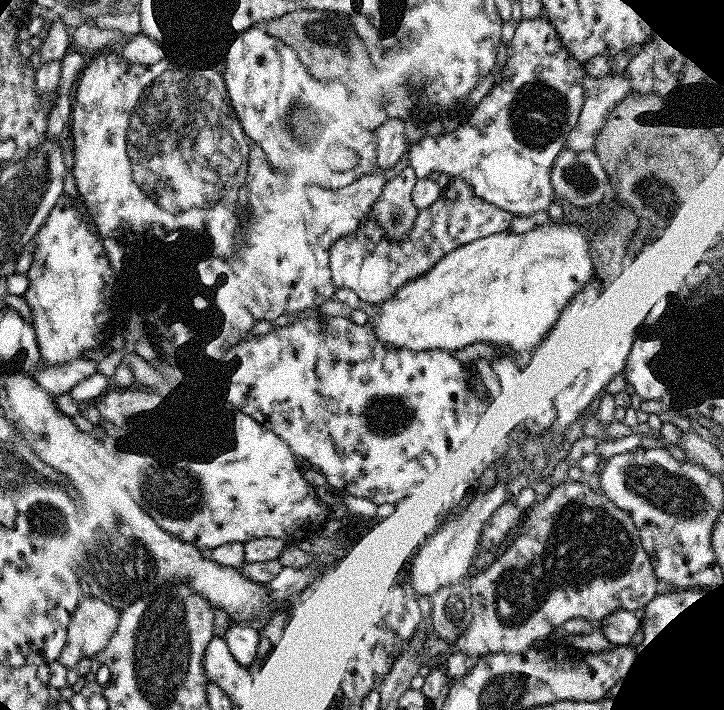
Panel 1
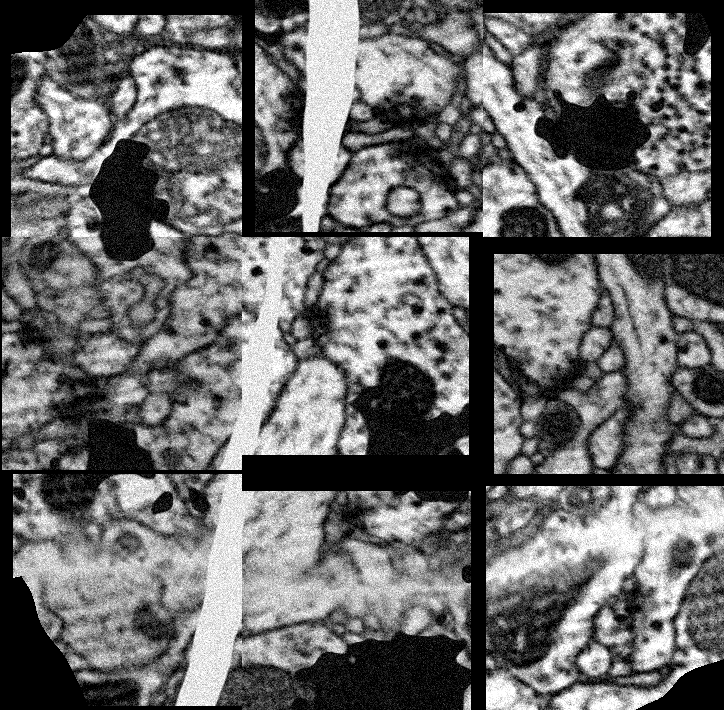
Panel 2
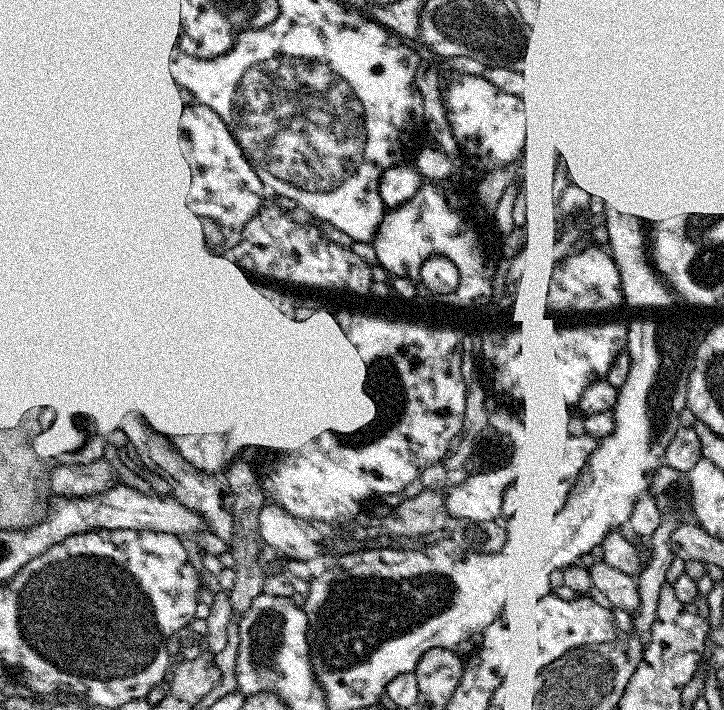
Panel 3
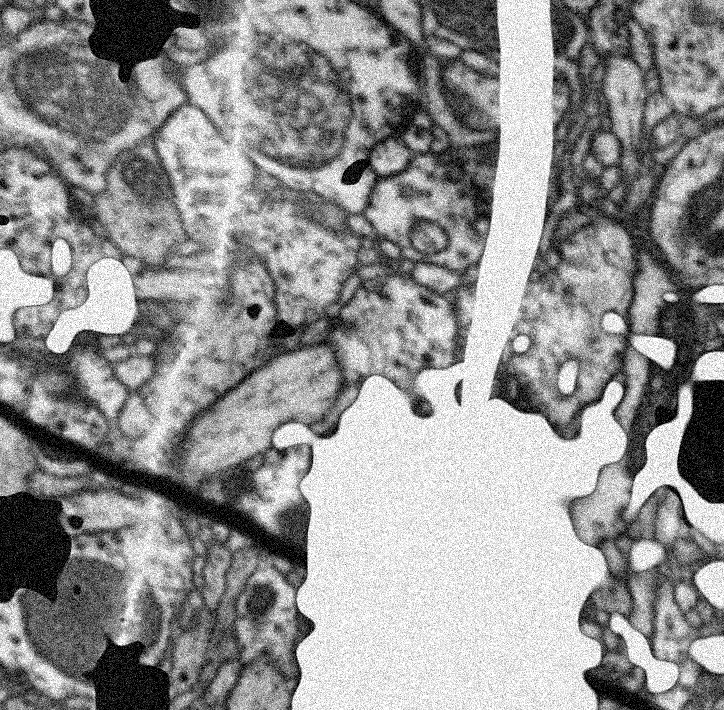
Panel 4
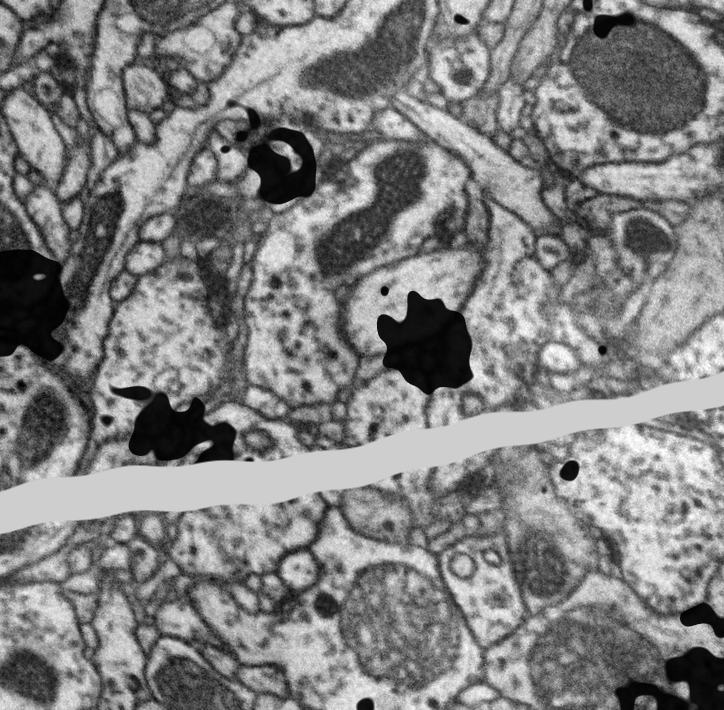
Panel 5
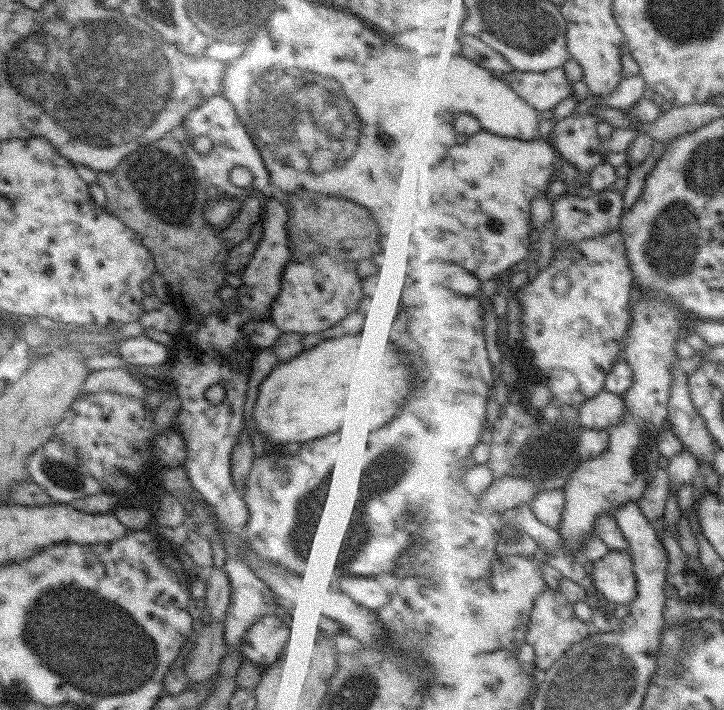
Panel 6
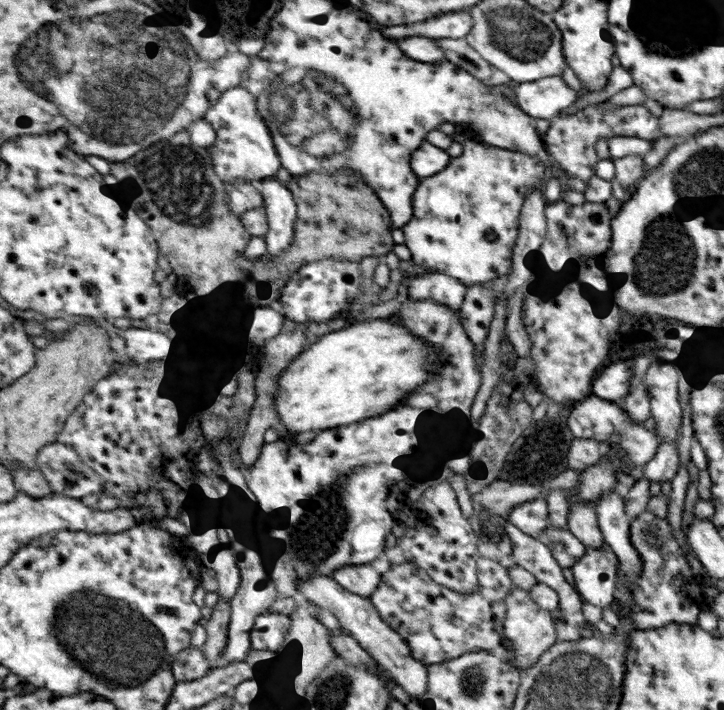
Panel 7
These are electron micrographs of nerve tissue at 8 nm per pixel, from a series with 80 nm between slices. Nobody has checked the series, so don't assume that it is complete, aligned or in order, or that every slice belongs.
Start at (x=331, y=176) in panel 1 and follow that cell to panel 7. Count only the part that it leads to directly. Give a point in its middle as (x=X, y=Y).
(x=245, y=150)

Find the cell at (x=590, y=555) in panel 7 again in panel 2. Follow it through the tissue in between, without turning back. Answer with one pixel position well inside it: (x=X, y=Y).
(x=706, y=494)

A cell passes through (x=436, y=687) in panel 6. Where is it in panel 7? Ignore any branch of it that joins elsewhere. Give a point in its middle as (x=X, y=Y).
(x=358, y=614)

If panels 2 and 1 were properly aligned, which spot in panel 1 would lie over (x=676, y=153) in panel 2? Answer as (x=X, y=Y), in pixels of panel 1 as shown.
(x=55, y=608)

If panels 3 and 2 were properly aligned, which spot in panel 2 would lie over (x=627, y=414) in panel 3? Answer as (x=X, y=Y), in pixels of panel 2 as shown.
(x=628, y=343)

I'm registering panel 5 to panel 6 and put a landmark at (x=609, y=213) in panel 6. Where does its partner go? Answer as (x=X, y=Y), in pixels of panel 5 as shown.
(x=109, y=447)

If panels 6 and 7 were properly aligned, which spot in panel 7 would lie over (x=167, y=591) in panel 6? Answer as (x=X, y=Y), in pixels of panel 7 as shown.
(x=178, y=583)

